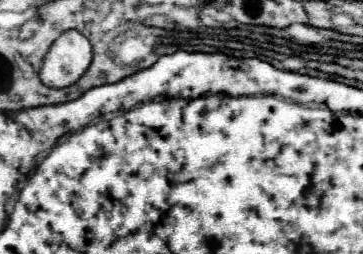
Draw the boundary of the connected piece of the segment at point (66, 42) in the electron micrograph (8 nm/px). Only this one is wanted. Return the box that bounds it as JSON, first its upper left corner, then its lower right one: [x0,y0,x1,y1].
[39,30,91,88]

